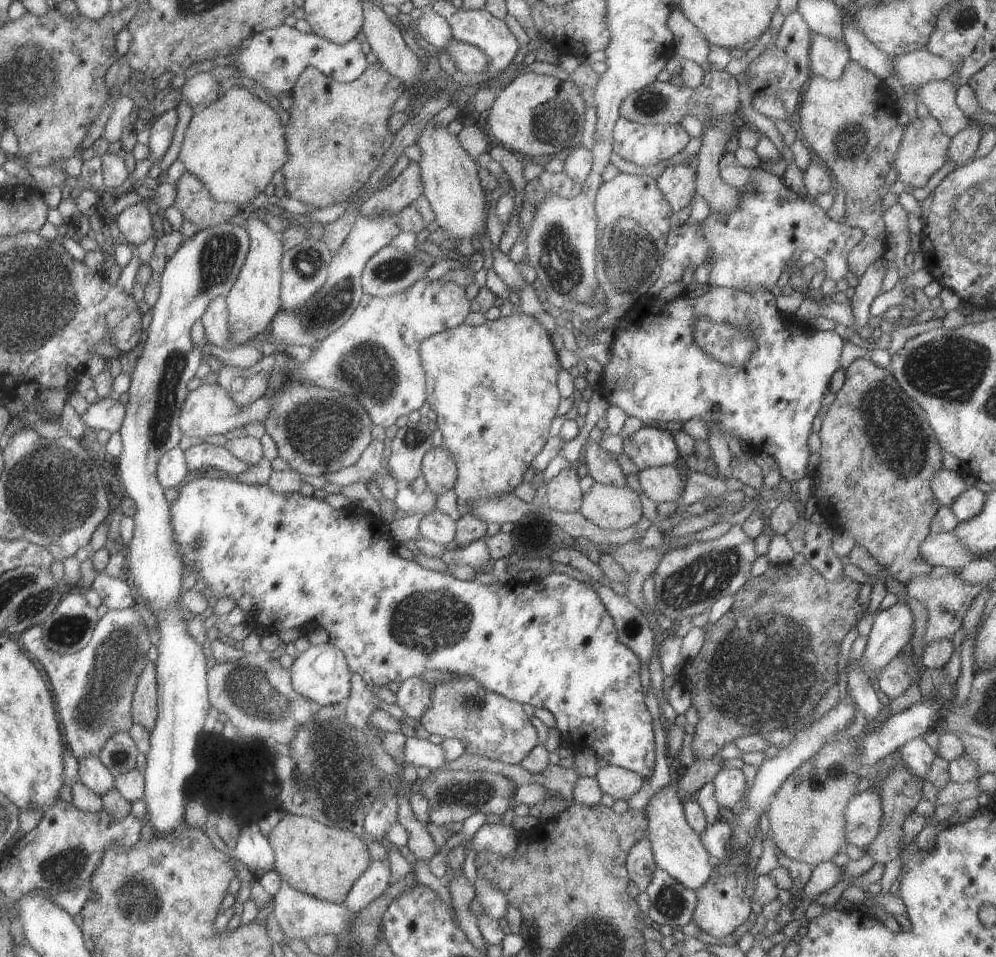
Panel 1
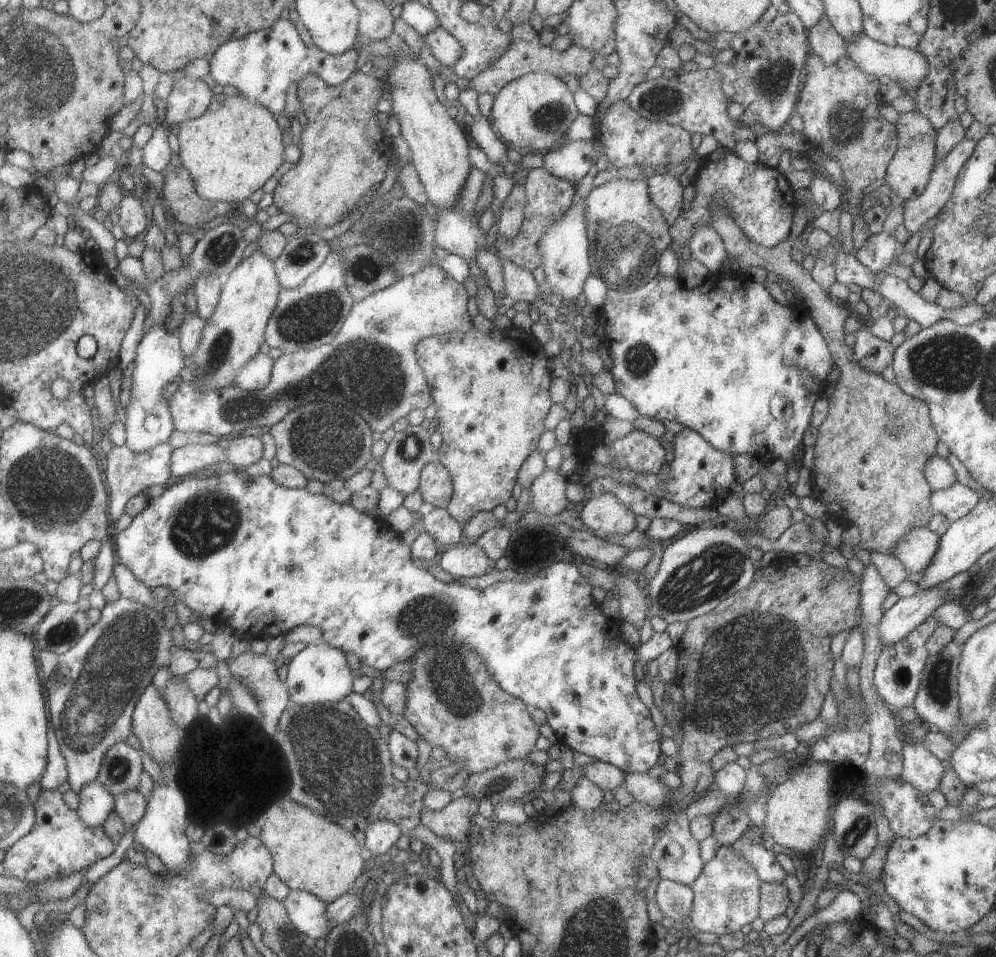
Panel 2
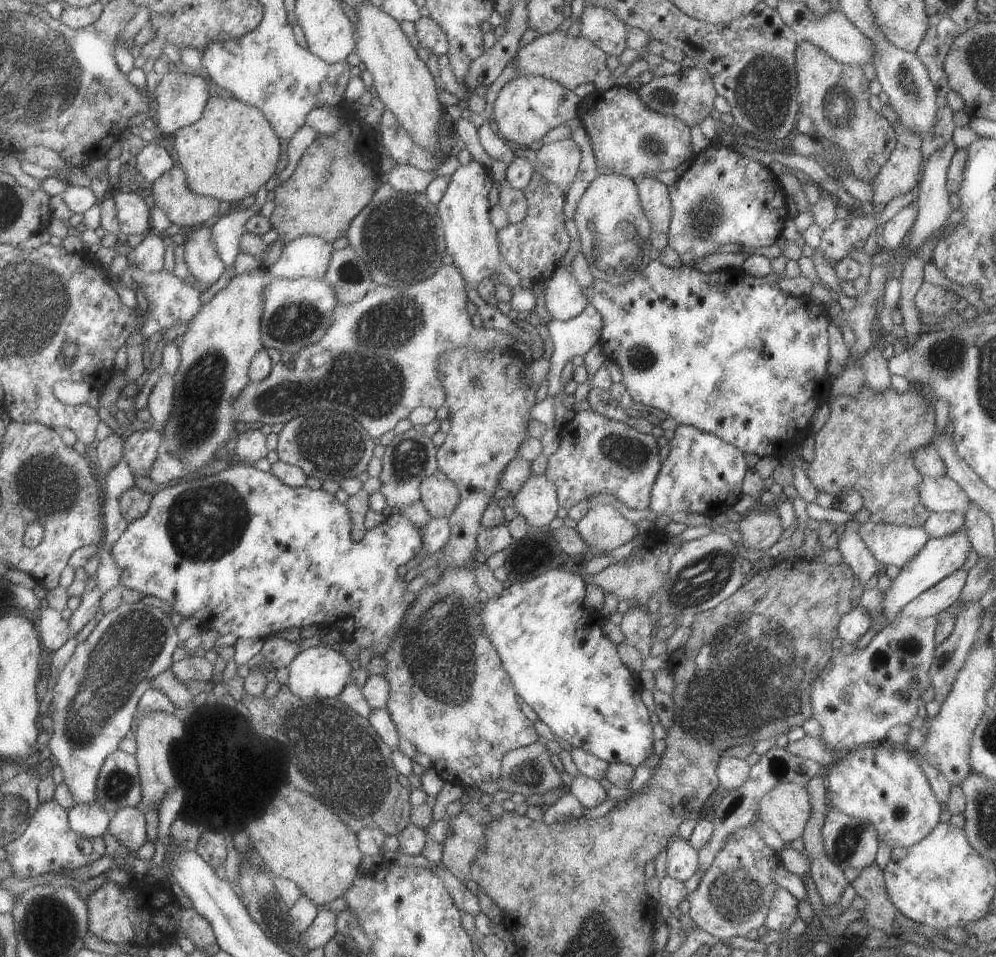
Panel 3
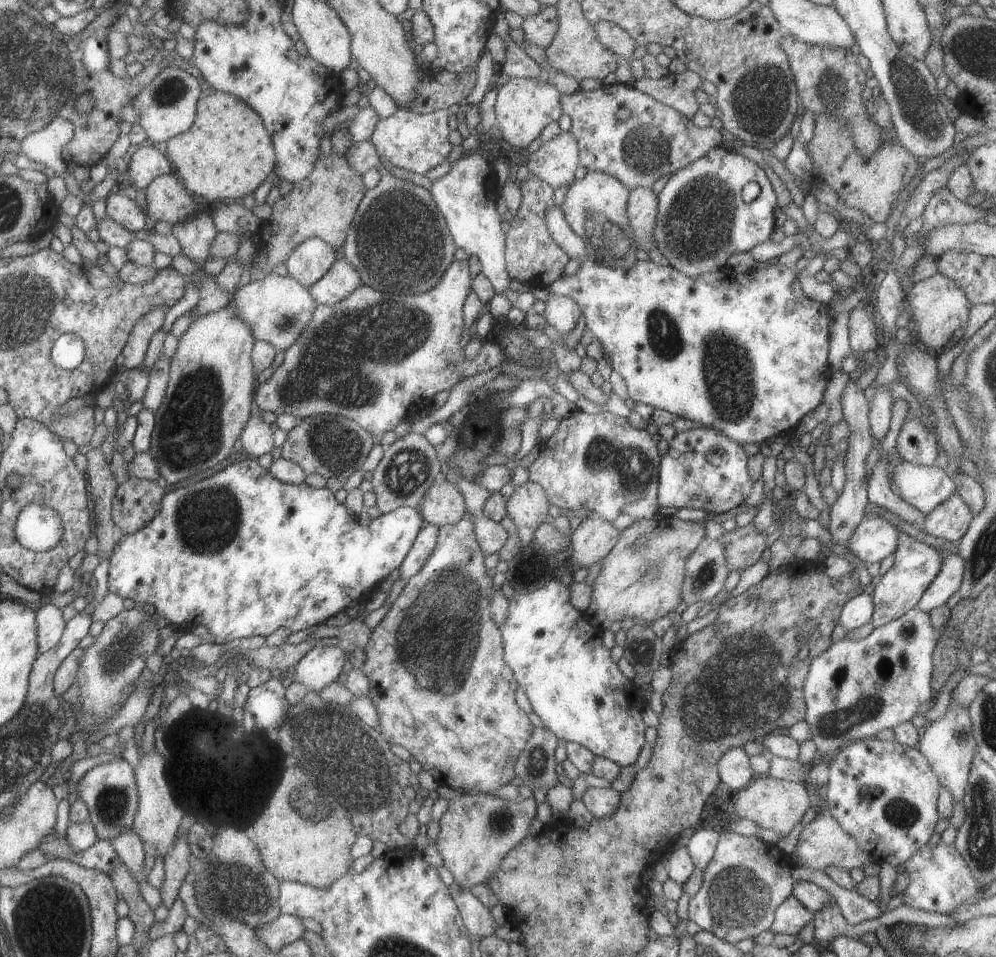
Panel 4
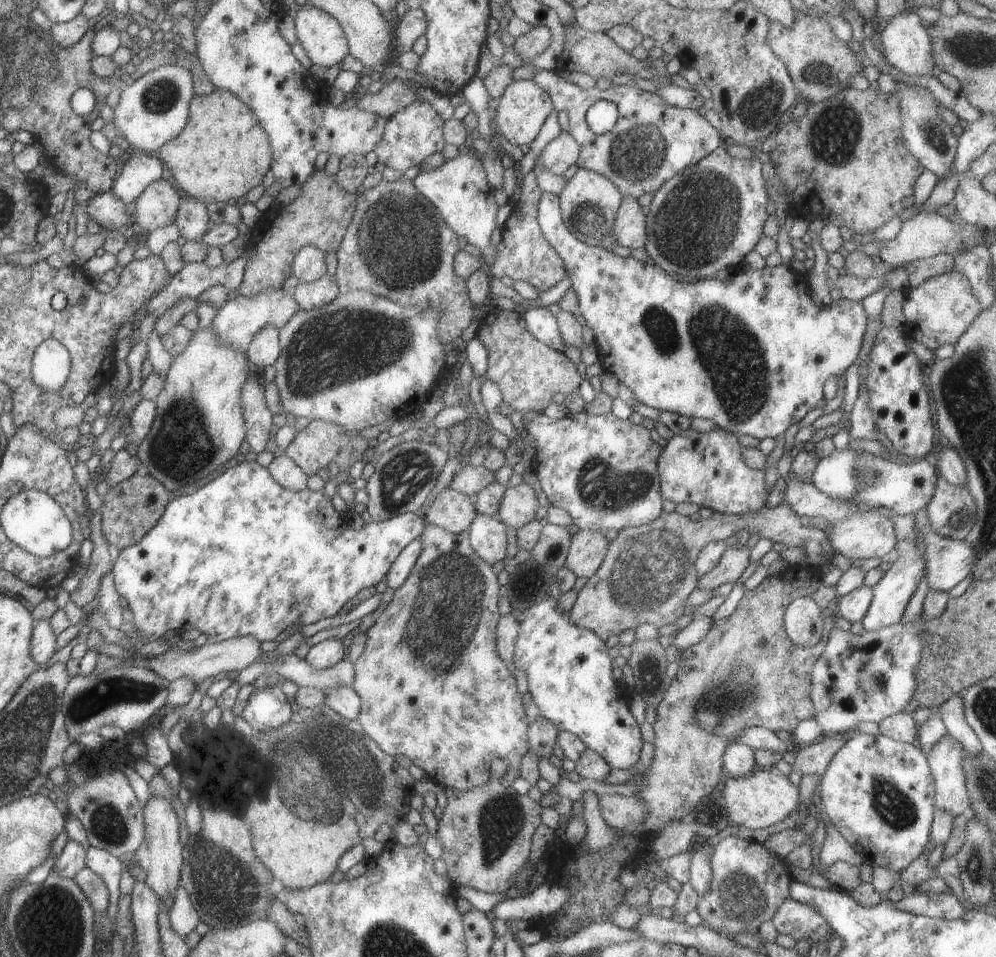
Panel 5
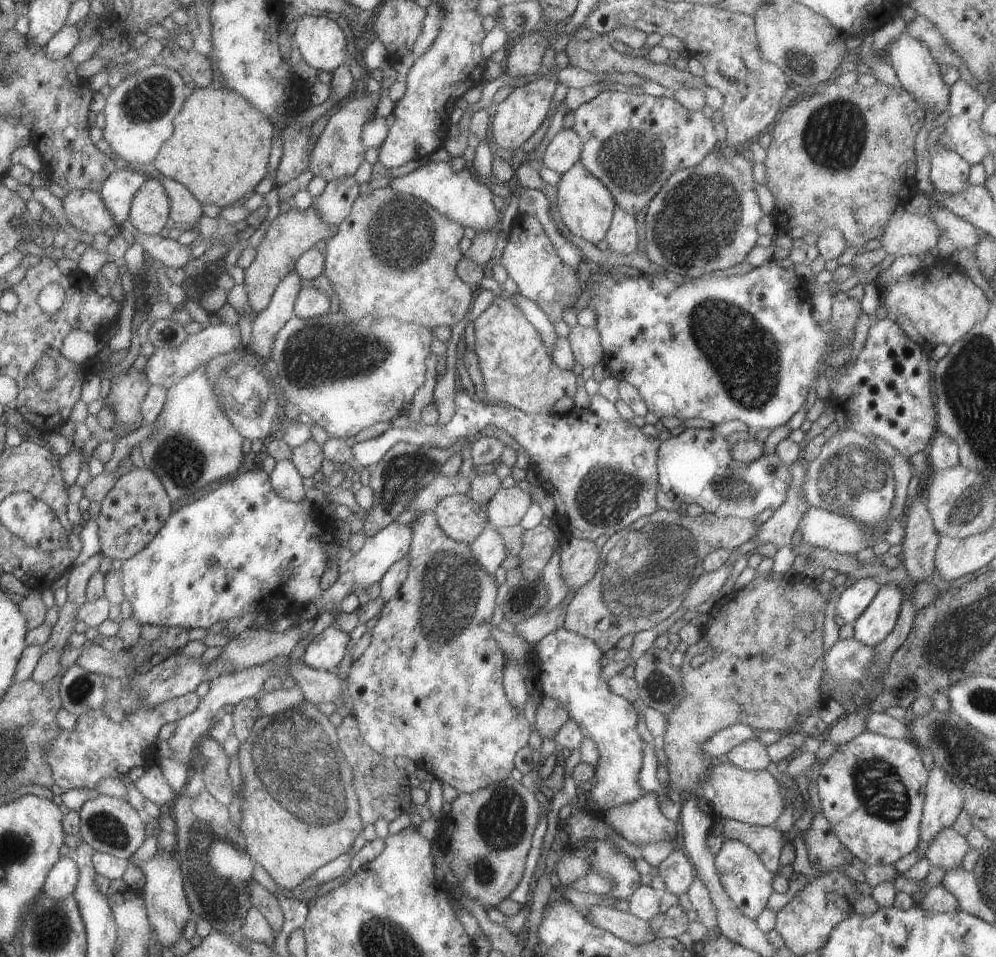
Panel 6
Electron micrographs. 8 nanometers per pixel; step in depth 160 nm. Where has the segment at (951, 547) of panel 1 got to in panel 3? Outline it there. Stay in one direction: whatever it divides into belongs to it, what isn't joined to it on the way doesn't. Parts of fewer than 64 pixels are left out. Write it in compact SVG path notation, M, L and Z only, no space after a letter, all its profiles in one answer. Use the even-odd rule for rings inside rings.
M868 520L859 526L859 536L882 566L903 566L927 542L927 533L919 527L881 524Z

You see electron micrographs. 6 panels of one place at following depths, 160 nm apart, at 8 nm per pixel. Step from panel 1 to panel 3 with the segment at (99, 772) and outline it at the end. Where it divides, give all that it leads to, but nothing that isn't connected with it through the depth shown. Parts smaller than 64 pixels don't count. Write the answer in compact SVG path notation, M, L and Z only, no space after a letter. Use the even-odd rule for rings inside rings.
M97 800L89 804L75 804L67 811L69 828L85 838L101 837L108 828L110 814Z

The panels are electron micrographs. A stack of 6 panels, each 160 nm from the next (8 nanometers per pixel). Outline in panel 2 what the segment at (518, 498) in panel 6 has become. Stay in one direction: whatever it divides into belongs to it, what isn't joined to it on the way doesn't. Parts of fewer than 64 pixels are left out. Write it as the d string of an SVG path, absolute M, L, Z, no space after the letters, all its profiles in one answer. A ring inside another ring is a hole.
M546 469L529 486L533 501L530 510L539 512L543 516L553 516L564 511L568 503L565 490L570 479L559 470Z

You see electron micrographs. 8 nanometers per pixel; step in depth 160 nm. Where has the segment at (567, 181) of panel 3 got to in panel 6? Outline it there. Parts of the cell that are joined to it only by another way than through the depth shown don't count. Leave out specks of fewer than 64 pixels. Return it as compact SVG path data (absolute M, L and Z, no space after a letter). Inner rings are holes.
M572 128L559 130L544 146L542 166L563 174L580 159L581 149L581 139Z

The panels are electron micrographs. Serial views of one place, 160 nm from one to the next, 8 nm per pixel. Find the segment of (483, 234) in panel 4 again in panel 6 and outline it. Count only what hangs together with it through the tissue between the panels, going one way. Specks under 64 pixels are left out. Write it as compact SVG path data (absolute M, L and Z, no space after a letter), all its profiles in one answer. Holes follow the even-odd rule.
M432 161L428 162L428 164L424 163L412 172L397 178L392 178L387 187L394 190L396 193L421 199L423 202L429 204L429 206L435 208L435 210L438 210L442 215L447 216L450 221L457 222L457 224L460 224L463 228L472 228L476 232L490 231L496 228L501 214L499 210L493 207L493 202L491 201L493 194L489 189L489 185L478 179L475 174L473 174L473 171L466 166L459 172L453 172L449 162Z

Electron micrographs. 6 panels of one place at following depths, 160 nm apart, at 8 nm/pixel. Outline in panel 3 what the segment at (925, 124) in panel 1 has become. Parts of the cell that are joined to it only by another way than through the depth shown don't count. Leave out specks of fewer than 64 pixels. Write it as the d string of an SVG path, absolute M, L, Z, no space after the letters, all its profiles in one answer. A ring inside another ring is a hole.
M881 104L879 112L893 127L896 145L891 151L889 158L885 161L885 164L881 166L881 170L877 173L875 180L870 184L873 186L873 198L871 198L870 202L873 205L872 214L881 212L881 209L889 202L889 200L893 200L893 198L911 192L911 190L917 186L919 176L922 176L921 164L923 164L923 156L920 155L920 146L922 143L921 137L913 134L912 131L906 129L904 126L901 126L891 105Z

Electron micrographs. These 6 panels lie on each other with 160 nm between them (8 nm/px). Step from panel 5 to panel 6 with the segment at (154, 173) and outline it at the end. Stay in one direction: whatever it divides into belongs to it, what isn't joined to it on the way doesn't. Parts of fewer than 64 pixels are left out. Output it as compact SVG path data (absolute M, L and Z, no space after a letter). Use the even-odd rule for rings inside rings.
M116 168L102 182L101 188L98 190L99 198L111 214L114 222L114 229L121 226L123 220L128 219L130 202L135 191L148 178L148 174L144 173L142 168Z

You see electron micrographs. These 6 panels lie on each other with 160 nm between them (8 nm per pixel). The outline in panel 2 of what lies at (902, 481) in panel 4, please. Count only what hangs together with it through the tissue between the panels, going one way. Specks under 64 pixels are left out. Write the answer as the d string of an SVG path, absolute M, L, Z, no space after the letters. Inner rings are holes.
M959 482L949 488L932 491L929 496L929 503L935 513L943 514L950 522L966 516L979 500L977 492L962 486Z

